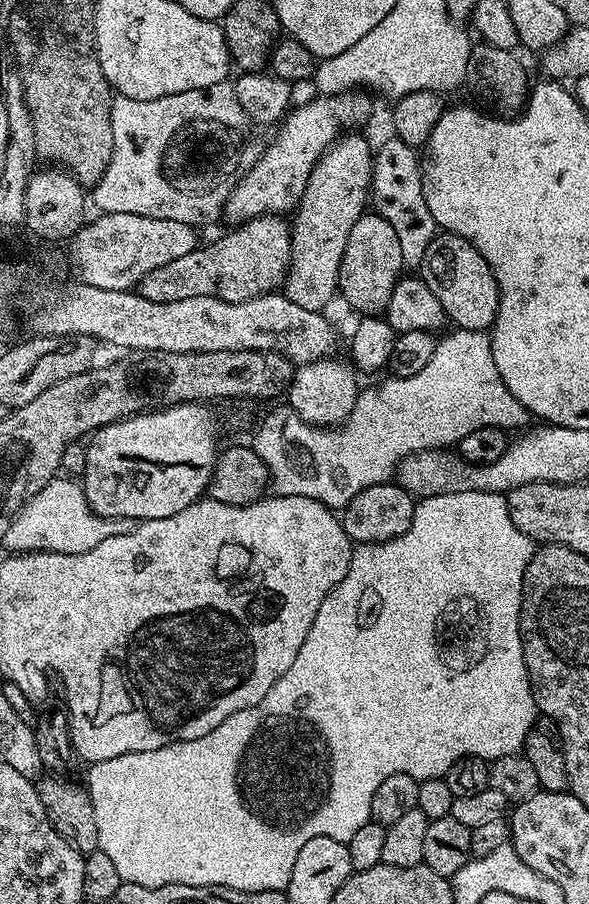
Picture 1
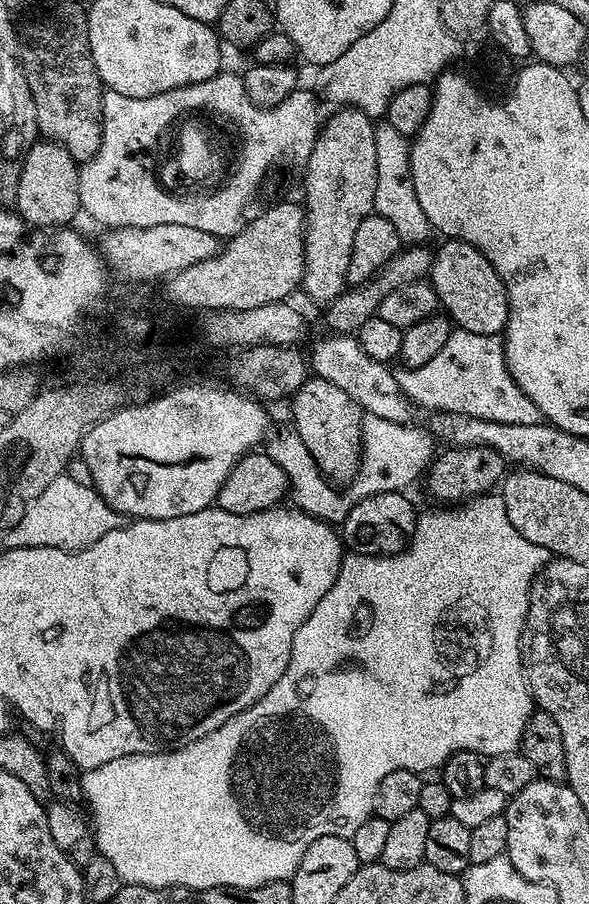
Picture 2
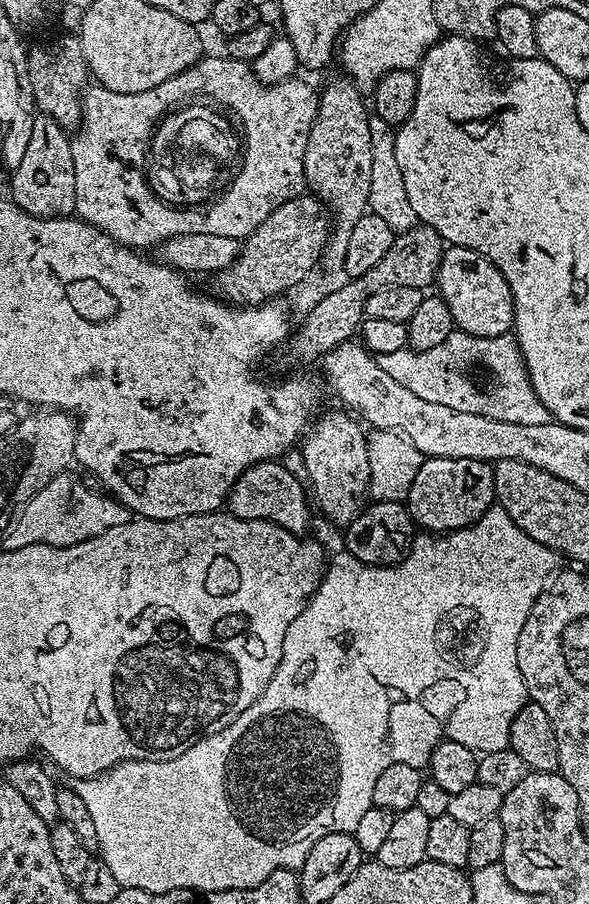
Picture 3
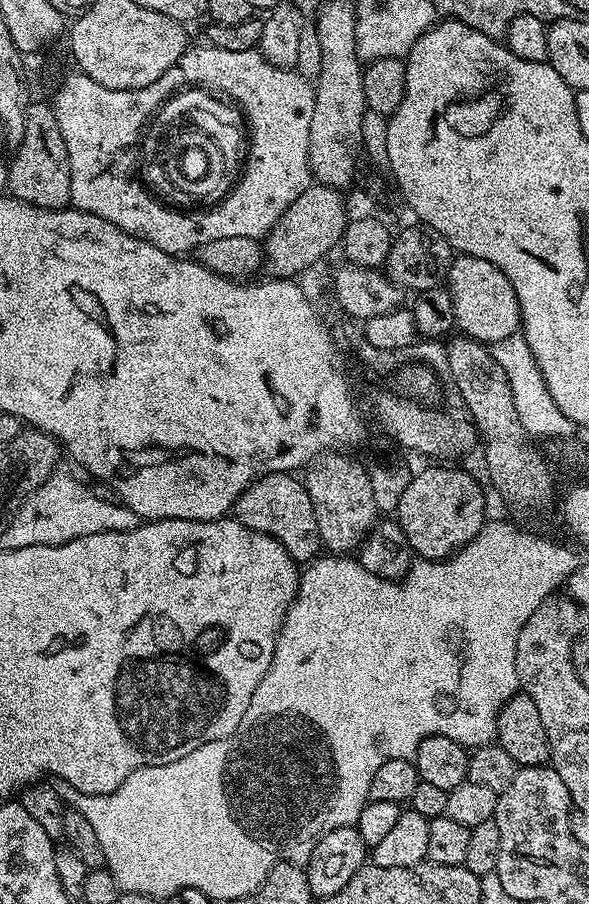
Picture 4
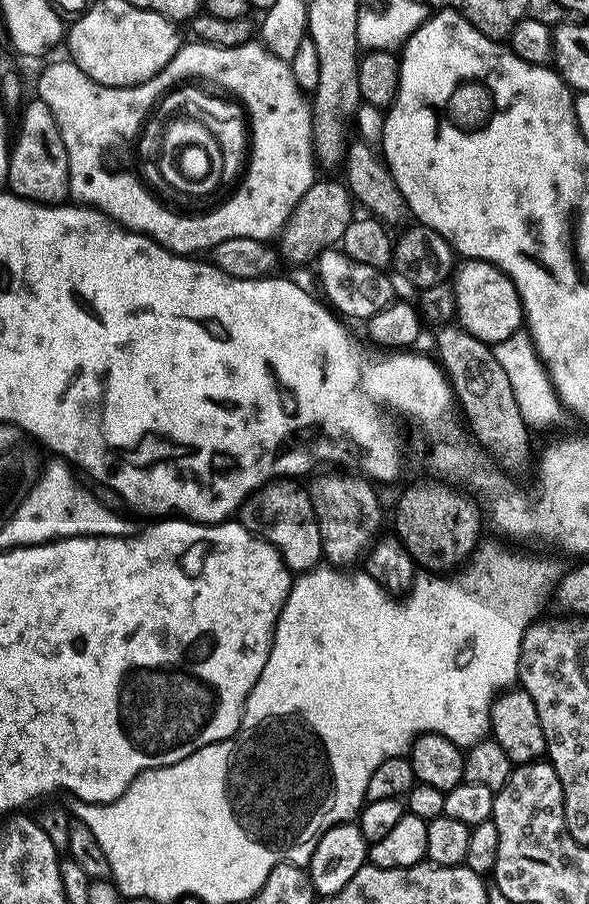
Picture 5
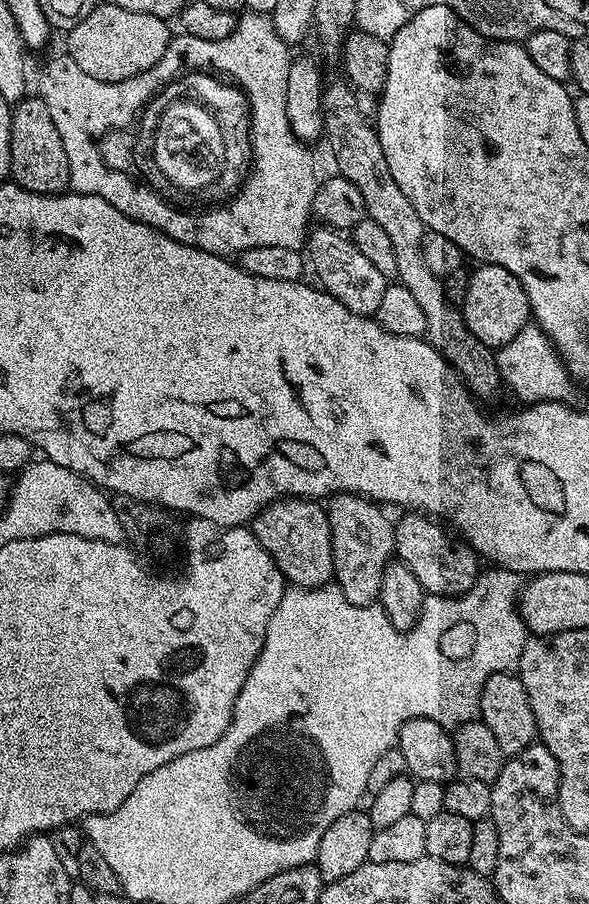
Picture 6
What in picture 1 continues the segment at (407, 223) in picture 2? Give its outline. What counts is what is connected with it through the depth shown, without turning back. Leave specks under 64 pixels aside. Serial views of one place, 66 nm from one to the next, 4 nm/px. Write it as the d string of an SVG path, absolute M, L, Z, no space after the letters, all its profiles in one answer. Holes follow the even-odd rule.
M396 137L389 140L380 148L378 146L373 155L370 204L373 211L393 227L401 243L405 267L416 270L425 256L426 247L438 234L438 229L422 194L422 162L417 151Z

